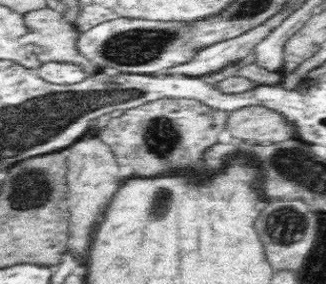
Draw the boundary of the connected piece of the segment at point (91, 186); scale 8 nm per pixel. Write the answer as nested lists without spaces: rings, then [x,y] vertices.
[[[97,136],[81,138],[67,150],[68,208],[71,213],[70,250],[84,255],[91,243],[92,233],[111,198],[122,184],[121,168],[113,149]]]

